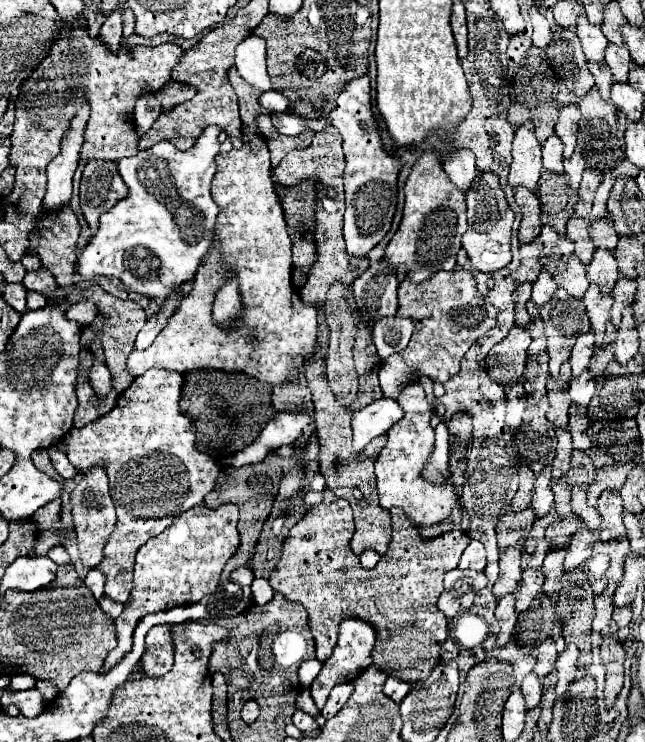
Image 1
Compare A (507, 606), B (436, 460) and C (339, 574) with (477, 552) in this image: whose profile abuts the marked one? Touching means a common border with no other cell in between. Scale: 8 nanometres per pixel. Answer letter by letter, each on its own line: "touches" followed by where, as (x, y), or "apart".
A: apart
B: apart
C: touches (461, 555)

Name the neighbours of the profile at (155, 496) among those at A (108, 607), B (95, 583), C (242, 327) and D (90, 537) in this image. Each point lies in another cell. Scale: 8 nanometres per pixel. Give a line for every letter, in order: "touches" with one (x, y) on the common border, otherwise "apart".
A: touches (113, 599)
B: touches (104, 577)
C: touches (161, 368)
D: touches (113, 504)

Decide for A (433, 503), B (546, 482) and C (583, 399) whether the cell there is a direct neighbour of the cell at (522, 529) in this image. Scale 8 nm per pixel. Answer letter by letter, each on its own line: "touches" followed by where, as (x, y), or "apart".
A: apart
B: touches (533, 510)
C: apart

